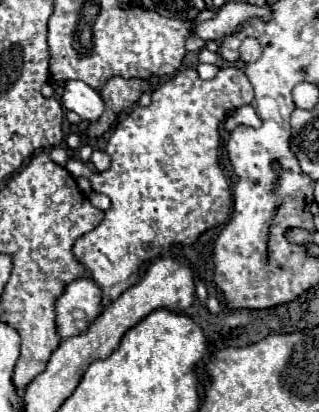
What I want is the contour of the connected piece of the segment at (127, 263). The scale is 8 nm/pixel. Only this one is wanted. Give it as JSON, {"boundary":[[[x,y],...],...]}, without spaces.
{"boundary":[[[189,68],[189,70],[179,72],[175,78],[171,78],[169,82],[165,82],[161,88],[157,88],[157,90],[151,94],[151,100],[153,100],[151,106],[147,106],[147,108],[135,106],[135,108],[131,110],[131,114],[129,114],[125,120],[121,120],[121,122],[117,124],[113,136],[111,136],[109,142],[107,142],[107,150],[105,150],[105,152],[109,154],[109,158],[111,158],[109,170],[95,173],[88,171],[88,166],[74,158],[70,159],[66,165],[66,169],[74,178],[87,178],[89,182],[91,182],[91,188],[93,188],[95,192],[107,194],[107,196],[111,198],[111,208],[105,212],[103,222],[101,222],[95,230],[91,230],[89,234],[83,234],[83,236],[75,242],[75,246],[73,246],[75,258],[85,266],[85,270],[89,272],[89,278],[101,288],[101,306],[111,304],[111,302],[113,302],[115,298],[119,298],[127,288],[135,286],[135,284],[139,282],[139,278],[141,278],[141,268],[145,268],[149,262],[153,262],[151,258],[163,256],[163,254],[169,252],[175,244],[193,244],[205,230],[217,228],[217,226],[225,224],[227,218],[229,218],[229,212],[231,212],[231,204],[233,204],[233,202],[231,202],[229,184],[227,184],[227,180],[225,180],[225,176],[223,176],[223,172],[221,172],[221,168],[219,168],[219,162],[217,162],[217,158],[219,158],[219,126],[225,122],[225,112],[227,112],[229,108],[243,106],[243,104],[249,104],[249,102],[253,100],[253,88],[251,88],[251,82],[247,80],[247,74],[245,74],[243,70],[239,70],[239,68],[221,68],[219,74],[217,74],[213,80],[201,80],[201,78],[197,76],[197,70],[191,70],[191,68]]]}

